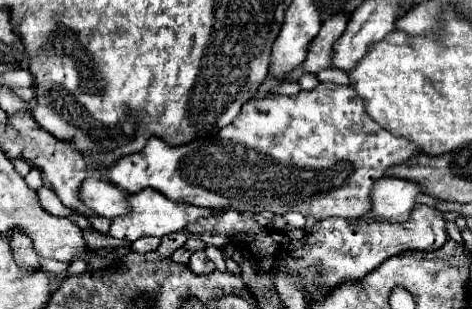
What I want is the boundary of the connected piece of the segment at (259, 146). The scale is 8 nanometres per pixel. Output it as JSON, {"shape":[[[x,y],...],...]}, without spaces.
{"shape":[[[319,83],[315,89],[299,91],[293,97],[265,95],[247,101],[237,119],[209,139],[191,141],[181,147],[169,147],[161,139],[151,137],[141,153],[127,155],[109,169],[103,169],[95,163],[91,165],[99,171],[101,179],[115,183],[127,193],[153,187],[173,201],[217,211],[233,209],[251,215],[263,211],[271,211],[275,215],[299,211],[301,215],[311,215],[315,219],[359,219],[371,211],[369,193],[373,183],[385,177],[389,167],[403,163],[417,151],[419,149],[411,141],[395,137],[377,127],[377,123],[365,115],[361,99],[357,99],[357,93],[349,85]]]}

